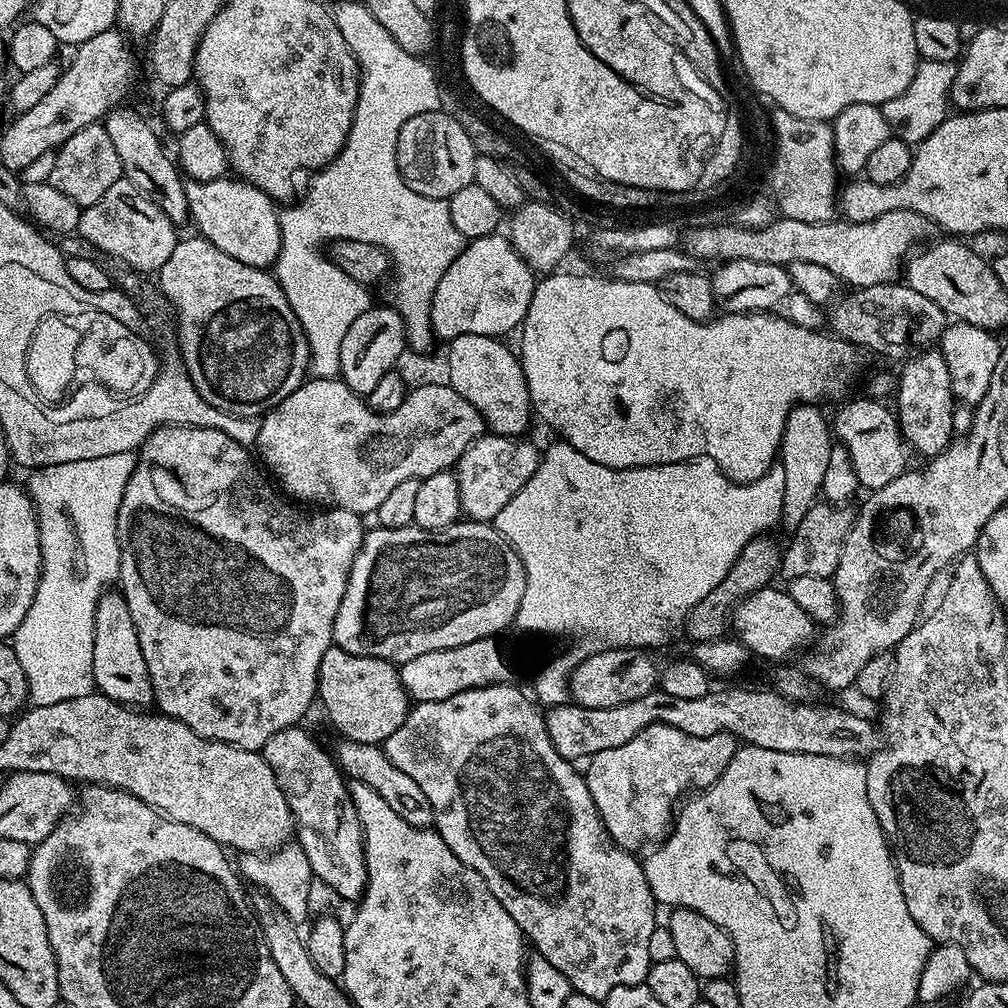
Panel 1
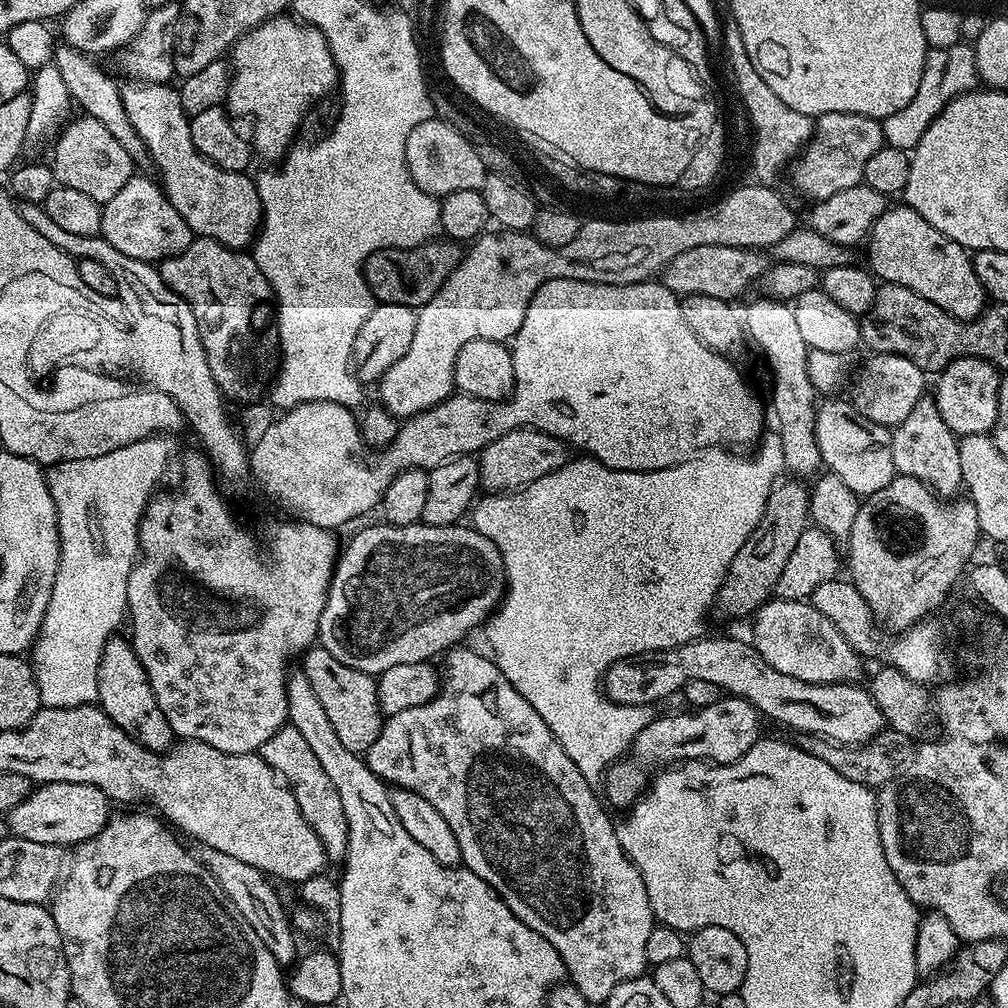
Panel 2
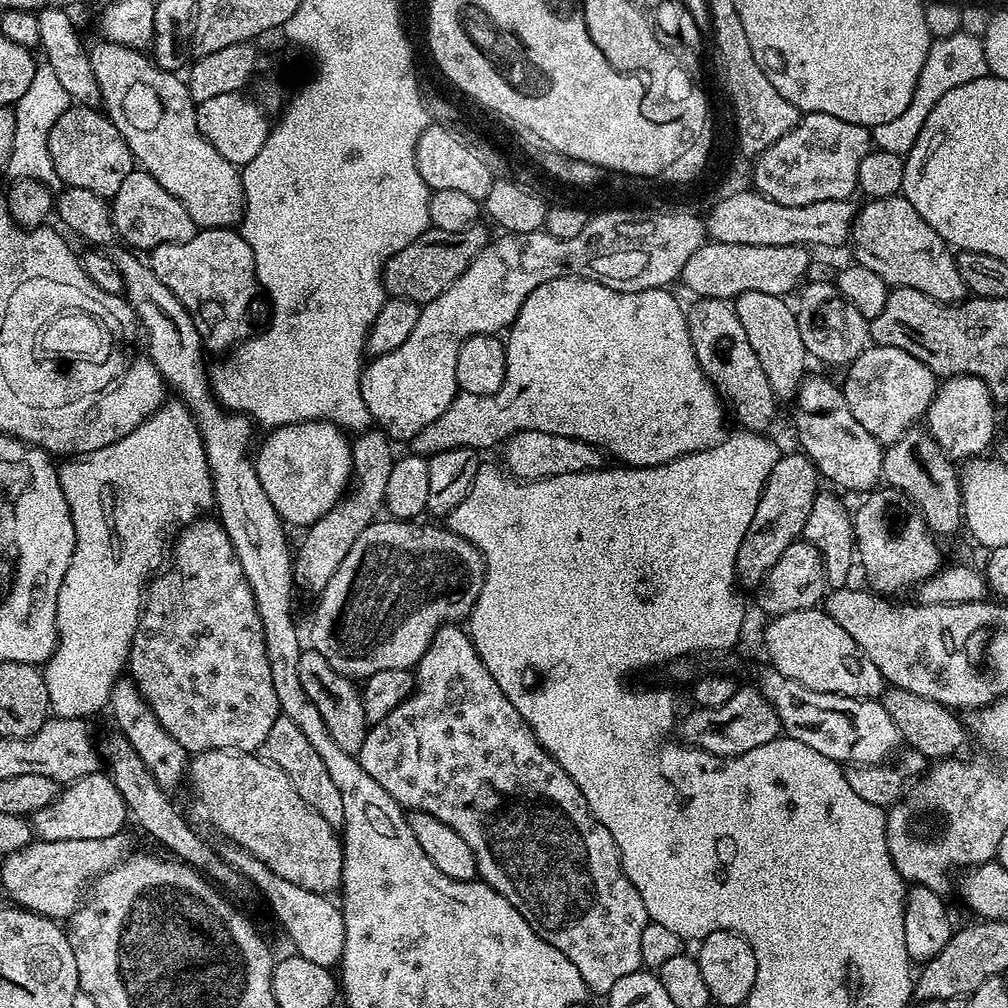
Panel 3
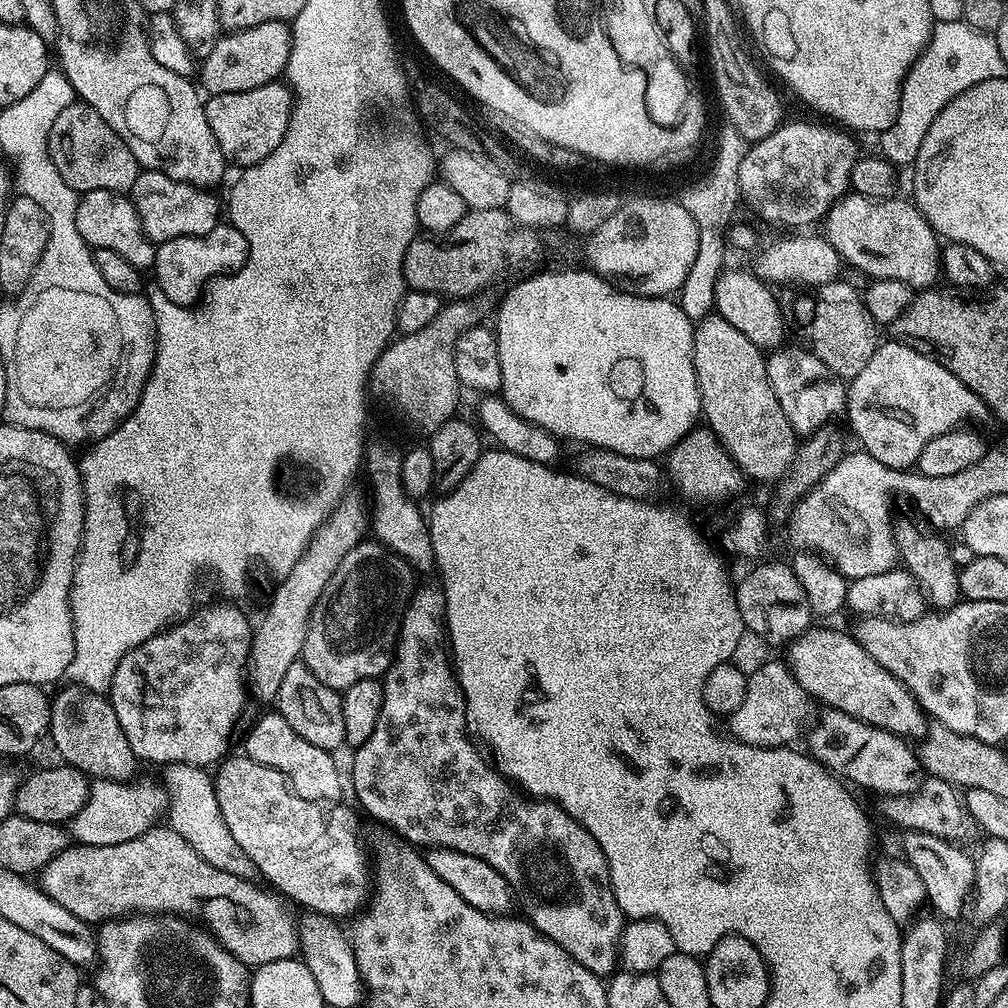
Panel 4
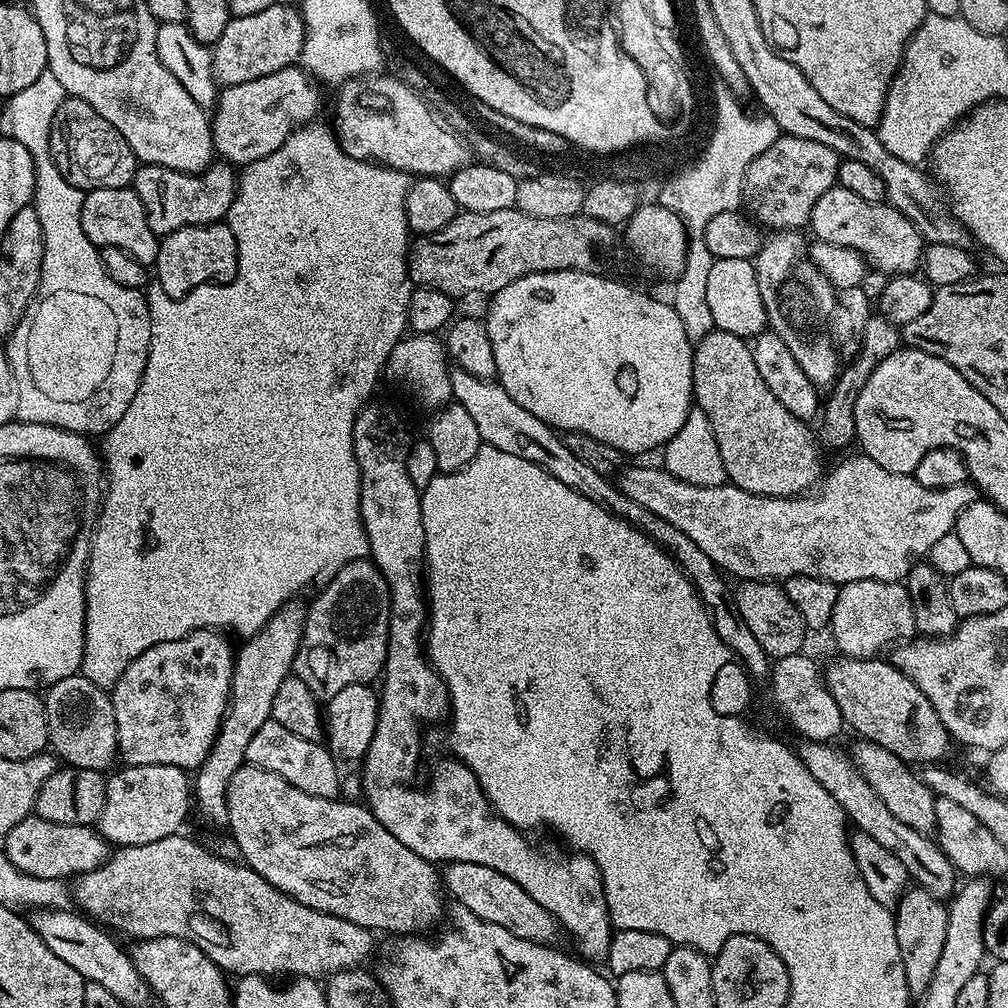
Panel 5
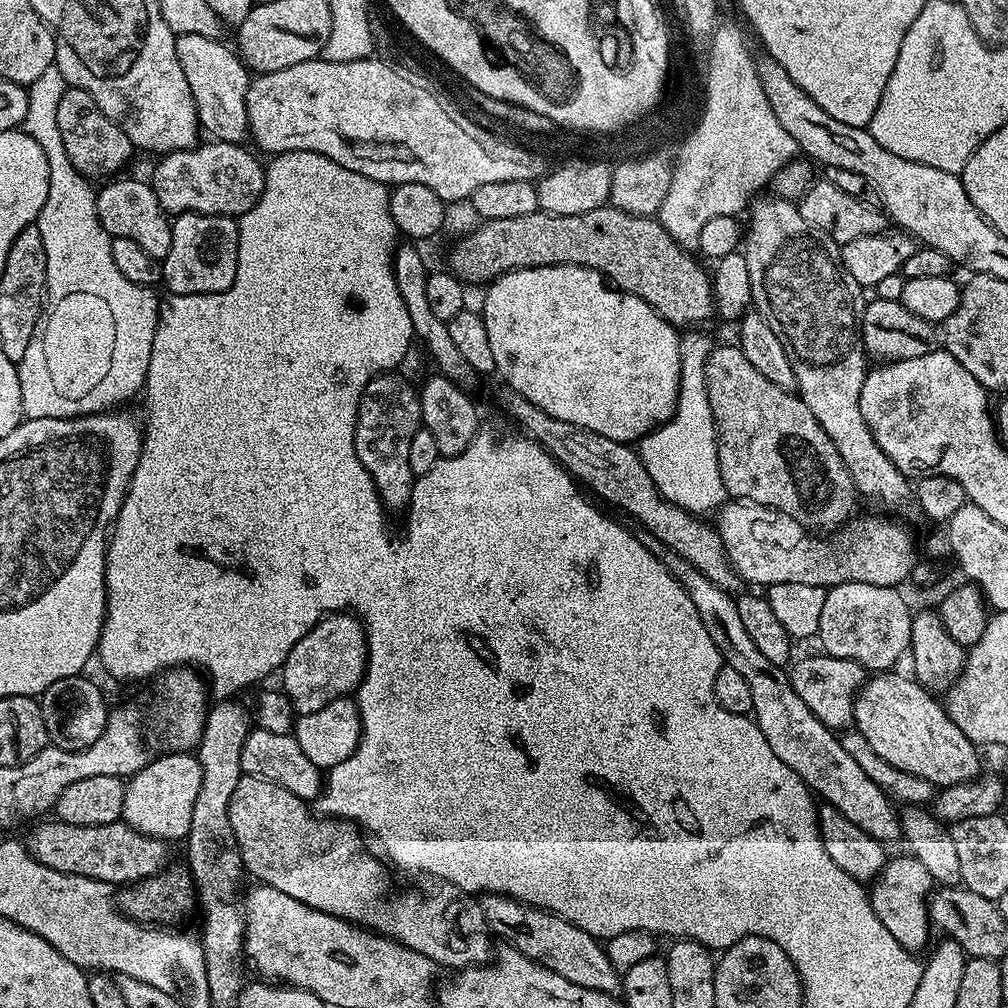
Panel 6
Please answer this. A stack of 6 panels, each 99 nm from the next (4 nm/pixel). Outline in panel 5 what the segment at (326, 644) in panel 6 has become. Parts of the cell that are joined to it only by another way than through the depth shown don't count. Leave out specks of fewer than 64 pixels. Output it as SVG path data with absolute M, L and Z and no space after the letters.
M367 559L348 561L306 608L304 633L296 652L295 675L317 698L338 694L345 686L372 684L383 673L388 653L389 613L368 608L368 575L374 572Z

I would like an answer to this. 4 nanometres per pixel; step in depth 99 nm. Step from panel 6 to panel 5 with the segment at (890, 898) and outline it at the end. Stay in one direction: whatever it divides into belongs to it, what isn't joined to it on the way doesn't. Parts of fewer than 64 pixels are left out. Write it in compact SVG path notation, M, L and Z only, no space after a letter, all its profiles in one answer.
M919 886L909 887L901 896L894 909L898 954L902 954L902 966L906 970L906 986L913 997L924 995L930 978L934 978L934 966L942 954L942 945L946 942L948 909L941 897L930 894Z

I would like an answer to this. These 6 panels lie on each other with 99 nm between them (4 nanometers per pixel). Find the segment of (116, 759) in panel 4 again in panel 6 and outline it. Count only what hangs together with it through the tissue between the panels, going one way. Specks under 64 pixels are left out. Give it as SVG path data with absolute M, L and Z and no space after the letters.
M87 675L71 676L70 678L58 678L45 692L40 693L40 709L42 710L42 722L46 722L46 734L50 741L51 747L60 748L64 752L77 752L94 742L106 730L108 725L108 713L110 704L104 701L104 696L100 693L100 688L92 680L87 680Z

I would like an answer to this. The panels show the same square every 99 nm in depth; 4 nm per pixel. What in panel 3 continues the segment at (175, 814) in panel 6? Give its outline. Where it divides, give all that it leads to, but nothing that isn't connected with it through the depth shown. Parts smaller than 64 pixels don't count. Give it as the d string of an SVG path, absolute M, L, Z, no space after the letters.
M97 770L67 785L50 806L42 806L42 810L31 816L30 823L39 839L66 842L74 838L110 838L124 832L124 823L129 820L128 803L118 794L118 786L114 786L111 776Z

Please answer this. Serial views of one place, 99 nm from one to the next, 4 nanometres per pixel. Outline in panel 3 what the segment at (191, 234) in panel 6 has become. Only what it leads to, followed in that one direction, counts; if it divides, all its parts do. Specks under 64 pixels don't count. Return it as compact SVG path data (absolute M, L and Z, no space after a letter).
M205 228L197 231L194 238L181 244L163 244L151 249L150 256L154 274L158 274L162 286L173 292L178 302L182 302L182 306L186 306L209 353L224 351L227 353L237 344L251 340L265 323L266 297L256 277L254 250L250 250L250 246L236 228Z

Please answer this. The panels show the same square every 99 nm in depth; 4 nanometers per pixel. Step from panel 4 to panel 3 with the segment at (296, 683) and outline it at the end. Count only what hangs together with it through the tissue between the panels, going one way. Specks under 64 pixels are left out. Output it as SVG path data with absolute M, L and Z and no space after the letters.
M311 650L301 651L298 658L298 682L302 682L302 690L314 706L318 706L318 714L322 714L322 722L326 722L326 730L330 730L330 738L342 746L342 750L359 754L362 742L366 742L370 727L366 714L362 710L362 692L356 688L351 679L334 670L322 658L322 654Z

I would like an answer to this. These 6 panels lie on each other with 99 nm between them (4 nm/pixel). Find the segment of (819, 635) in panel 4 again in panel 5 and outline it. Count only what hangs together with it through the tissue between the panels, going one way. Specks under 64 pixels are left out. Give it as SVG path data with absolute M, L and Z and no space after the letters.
M840 656L826 668L826 683L830 694L834 694L834 702L838 702L838 710L842 710L845 725L853 728L857 737L872 740L912 766L932 766L943 761L940 759L948 752L950 737L942 726L942 718L938 718L934 706L930 706L930 698L926 698L926 694L887 659L859 660L853 656Z

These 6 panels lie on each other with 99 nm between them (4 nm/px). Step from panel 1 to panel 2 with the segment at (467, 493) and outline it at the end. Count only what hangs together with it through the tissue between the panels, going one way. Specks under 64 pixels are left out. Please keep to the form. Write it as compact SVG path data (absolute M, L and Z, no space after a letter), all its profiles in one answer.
M516 428L510 434L502 434L502 438L483 445L478 456L480 483L492 494L527 488L530 482L557 472L569 459L569 445L558 437L534 428Z

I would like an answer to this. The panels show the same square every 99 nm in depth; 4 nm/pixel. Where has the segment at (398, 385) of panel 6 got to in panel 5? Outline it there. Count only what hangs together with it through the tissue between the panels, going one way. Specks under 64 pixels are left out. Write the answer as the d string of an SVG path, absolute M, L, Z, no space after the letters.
M369 403L361 408L352 421L352 445L356 470L360 474L360 517L364 523L364 532L368 535L368 550L373 565L388 579L388 588L392 591L392 608L388 617L388 653L384 663L382 681L384 689L379 689L380 713L376 723L376 733L366 750L364 767L364 796L367 807L372 809L374 818L402 842L414 854L423 860L433 862L474 862L490 866L506 878L518 882L542 910L546 910L556 920L561 929L572 935L581 957L588 962L607 961L610 942L612 941L612 919L606 906L606 894L602 874L590 856L573 854L560 848L539 848L527 840L525 833L513 824L507 824L496 815L495 808L488 801L488 795L482 790L478 778L463 762L440 764L428 780L428 788L411 788L408 783L416 776L416 767L420 764L420 724L432 724L449 715L450 697L444 679L432 667L426 655L426 621L428 606L426 603L426 584L422 573L426 568L424 543L426 530L422 526L421 489L410 482L406 474L406 458L410 440L404 437L404 428L400 420L388 408L379 408Z

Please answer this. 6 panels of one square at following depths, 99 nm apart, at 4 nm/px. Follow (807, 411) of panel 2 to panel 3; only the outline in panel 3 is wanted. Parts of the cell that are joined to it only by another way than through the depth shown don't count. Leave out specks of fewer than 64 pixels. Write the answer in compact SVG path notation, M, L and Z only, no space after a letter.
M746 291L735 300L736 313L743 330L750 341L750 346L758 355L758 362L769 379L777 401L793 401L802 385L807 370L808 355L795 314L795 309L783 297L764 294L762 291Z

